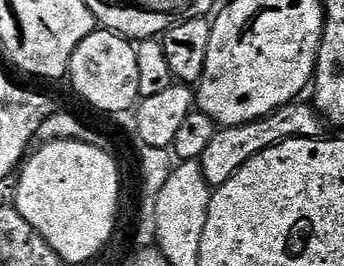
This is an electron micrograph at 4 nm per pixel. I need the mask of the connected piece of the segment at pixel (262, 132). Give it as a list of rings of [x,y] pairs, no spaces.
[[[303,103],[286,104],[268,116],[248,124],[238,124],[232,128],[220,127],[212,141],[205,147],[203,155],[197,160],[211,188],[217,189],[225,182],[229,182],[229,178],[233,178],[233,174],[237,174],[237,170],[241,170],[241,166],[249,162],[249,158],[261,154],[261,150],[269,150],[282,140],[296,140],[298,136],[303,136],[306,140],[322,137],[325,127],[322,115],[310,103],[307,103],[308,105]]]

